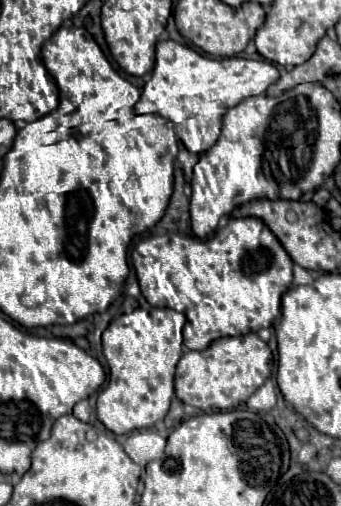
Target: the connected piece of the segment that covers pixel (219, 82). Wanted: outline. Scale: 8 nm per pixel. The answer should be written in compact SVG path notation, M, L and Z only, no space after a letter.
M168 39L156 45L156 67L152 71L152 79L144 85L134 110L136 114L153 113L172 121L181 143L196 143L186 145L186 149L192 153L204 153L218 141L222 130L222 118L228 107L238 105L246 97L262 95L276 79L278 69L268 61L254 61L244 57L212 59Z

